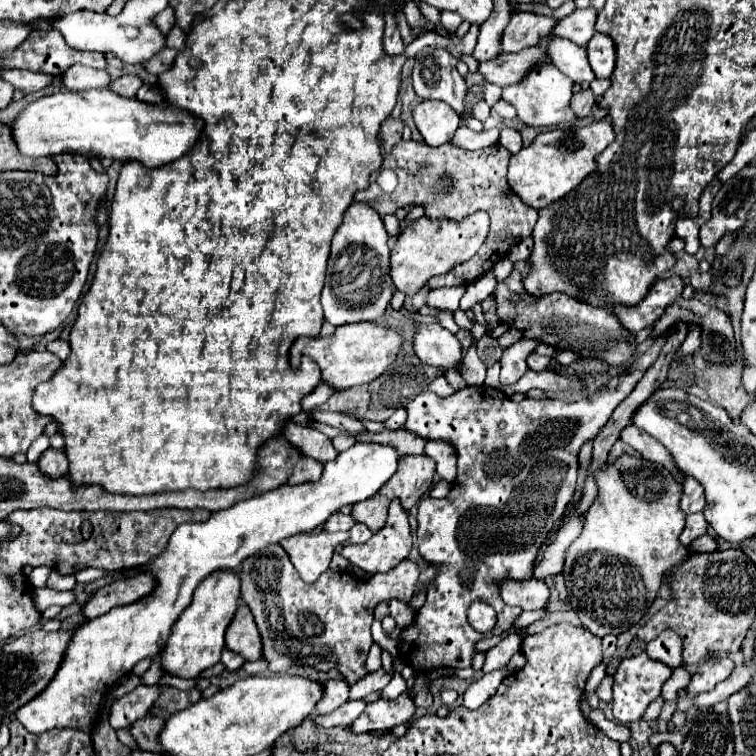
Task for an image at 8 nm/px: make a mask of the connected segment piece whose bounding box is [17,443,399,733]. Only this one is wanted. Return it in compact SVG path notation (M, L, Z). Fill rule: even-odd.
M355 443L325 465L319 481L301 483L297 487L285 483L269 493L239 501L225 511L211 513L203 523L185 523L177 527L169 539L169 549L157 557L157 561L133 569L157 579L157 589L133 605L115 607L97 619L85 621L75 631L53 681L43 693L17 711L17 721L29 733L45 733L65 727L77 727L91 733L99 701L107 695L109 687L113 687L123 675L129 675L137 661L155 657L165 647L171 627L191 603L193 589L207 575L219 569L237 569L245 557L251 557L285 537L307 533L317 525L323 525L341 507L375 495L397 471L397 461L399 453L389 445Z

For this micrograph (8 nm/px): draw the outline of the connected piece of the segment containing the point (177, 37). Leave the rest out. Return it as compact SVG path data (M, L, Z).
M173 25L173 29L165 35L165 45L167 47L173 47L173 49L177 49L177 51L181 51L183 47L185 47L185 31L181 29L181 27L177 27L177 25Z

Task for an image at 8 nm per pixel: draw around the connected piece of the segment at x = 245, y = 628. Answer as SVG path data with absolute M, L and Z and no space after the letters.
M241 605L237 609L231 625L227 627L225 645L227 649L233 649L235 653L239 653L245 661L261 659L261 637L253 621L251 609L247 605Z

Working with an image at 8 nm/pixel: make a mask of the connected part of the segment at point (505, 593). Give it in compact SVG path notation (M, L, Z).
M535 577L529 581L503 579L499 581L499 593L507 605L519 605L521 609L543 609L549 599L549 587L545 581L539 581Z

